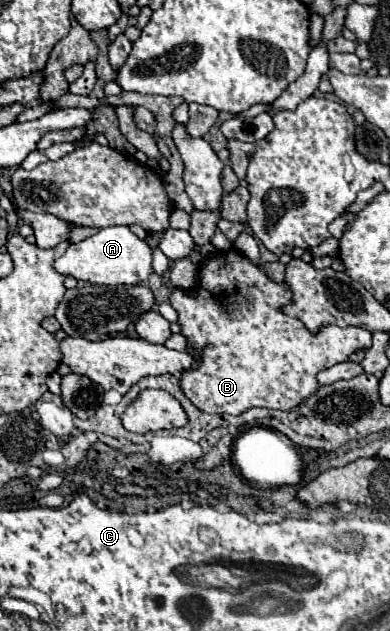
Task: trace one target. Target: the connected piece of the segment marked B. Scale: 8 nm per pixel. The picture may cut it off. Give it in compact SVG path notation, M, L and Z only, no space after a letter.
M213 252L199 266L201 284L195 288L195 298L185 296L183 290L171 294L171 306L179 312L181 334L189 338L193 346L193 356L201 358L197 370L185 372L181 376L181 390L185 396L203 412L215 414L241 414L253 406L289 410L301 404L317 390L315 374L319 370L331 368L339 362L345 362L357 350L371 348L371 332L357 326L325 326L319 334L311 334L301 320L281 314L277 308L289 302L289 290L285 284L271 282L265 272L251 264L241 252Z

